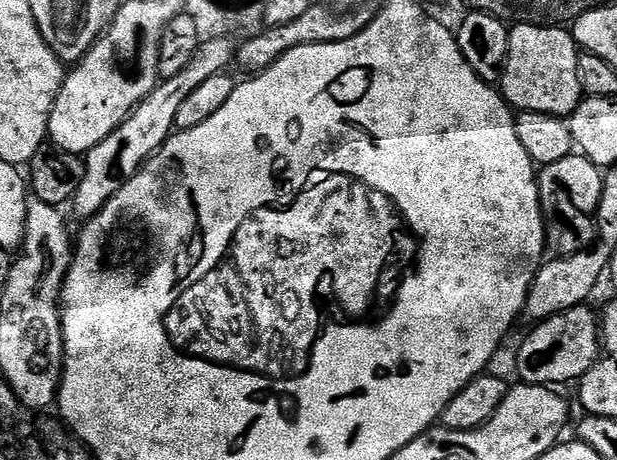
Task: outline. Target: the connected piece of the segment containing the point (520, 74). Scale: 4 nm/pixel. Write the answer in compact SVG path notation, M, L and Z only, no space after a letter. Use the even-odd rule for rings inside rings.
M513 23L508 30L508 57L504 74L498 81L499 91L513 109L567 118L582 99L578 82L580 53L581 49L567 27Z

